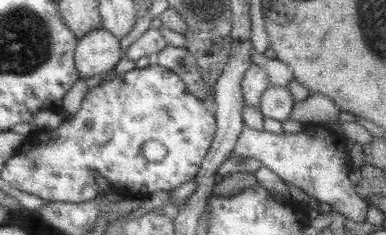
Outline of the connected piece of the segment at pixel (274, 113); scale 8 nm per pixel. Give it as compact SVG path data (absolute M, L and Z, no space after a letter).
M268 86L259 97L258 108L263 118L289 120L294 104L293 94L285 86Z

